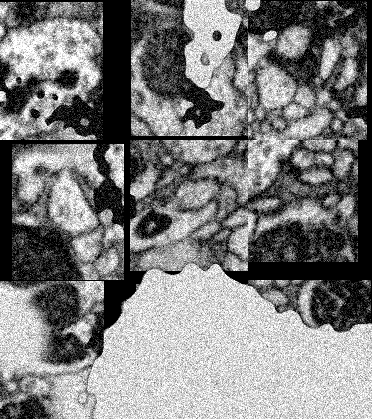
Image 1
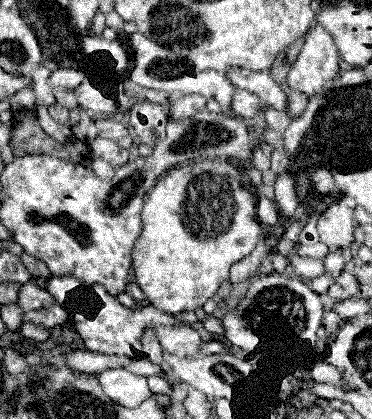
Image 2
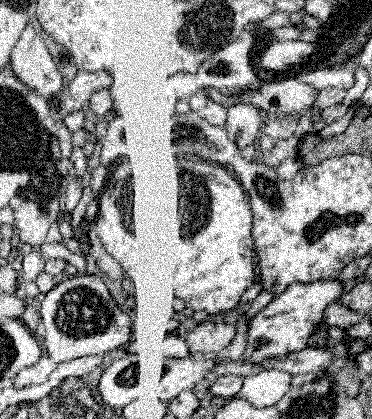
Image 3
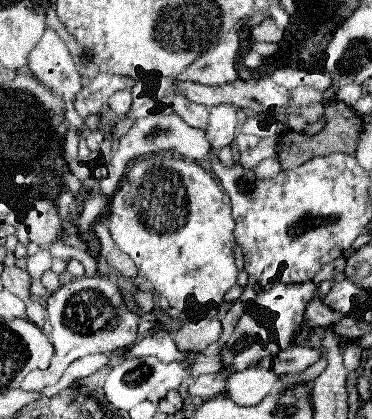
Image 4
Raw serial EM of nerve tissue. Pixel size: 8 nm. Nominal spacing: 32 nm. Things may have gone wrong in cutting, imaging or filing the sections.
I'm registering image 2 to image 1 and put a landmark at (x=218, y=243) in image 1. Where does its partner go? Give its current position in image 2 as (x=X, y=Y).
(x=159, y=391)

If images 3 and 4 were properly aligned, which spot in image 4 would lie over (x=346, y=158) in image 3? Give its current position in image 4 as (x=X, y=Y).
(x=331, y=158)

